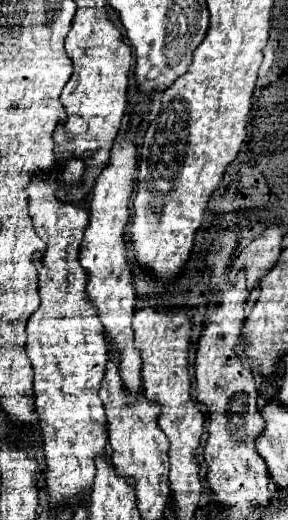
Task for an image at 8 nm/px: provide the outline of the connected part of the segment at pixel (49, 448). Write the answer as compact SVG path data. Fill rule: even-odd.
M70 158L62 166L52 166L48 174L40 174L30 178L30 184L26 188L28 192L28 210L34 222L36 232L46 240L46 250L34 258L34 266L40 272L40 306L38 310L28 318L28 340L26 340L26 352L32 360L34 368L34 406L38 412L40 428L42 428L42 440L44 440L44 456L48 462L46 470L46 490L50 494L50 504L68 504L72 496L82 494L82 498L88 498L88 492L92 488L92 478L96 474L94 456L104 454L106 440L108 440L108 420L104 414L104 404L98 396L100 382L104 378L106 360L108 360L108 344L102 332L102 322L98 318L96 306L90 304L86 294L88 274L80 266L78 252L80 242L84 238L84 232L88 228L88 198L84 202L72 202L72 200L58 200L56 192L62 188L74 188L82 184L86 164L82 160Z

